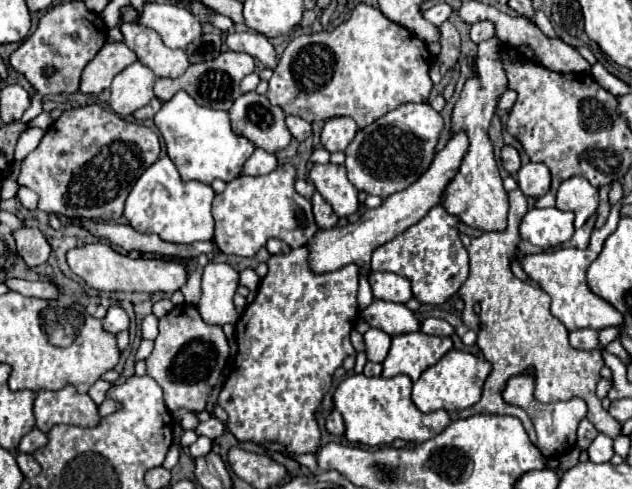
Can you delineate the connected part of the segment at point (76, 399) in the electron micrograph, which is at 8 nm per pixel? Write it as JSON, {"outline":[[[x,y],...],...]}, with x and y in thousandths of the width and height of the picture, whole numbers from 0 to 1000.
{"outline":[[[103,789],[90,802],[65,798],[55,814],[55,859],[65,883],[78,883],[90,867],[116,867],[128,875],[157,871],[157,830],[141,806],[125,806],[119,789]]]}

